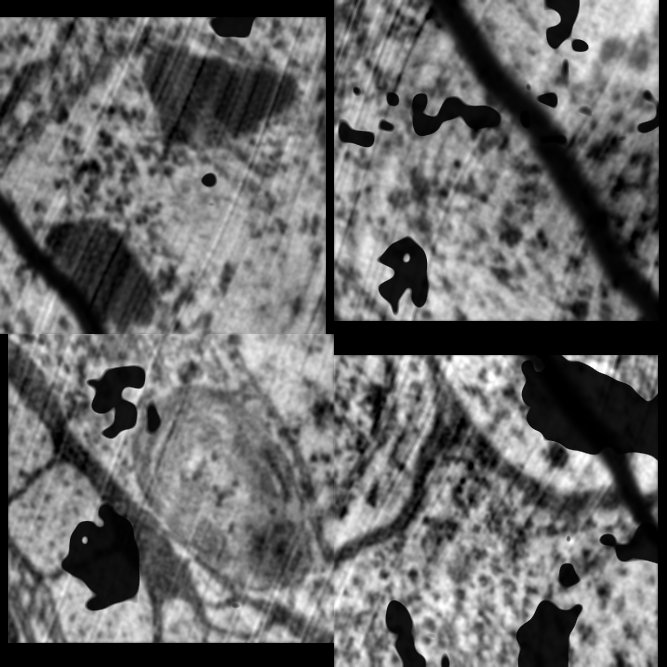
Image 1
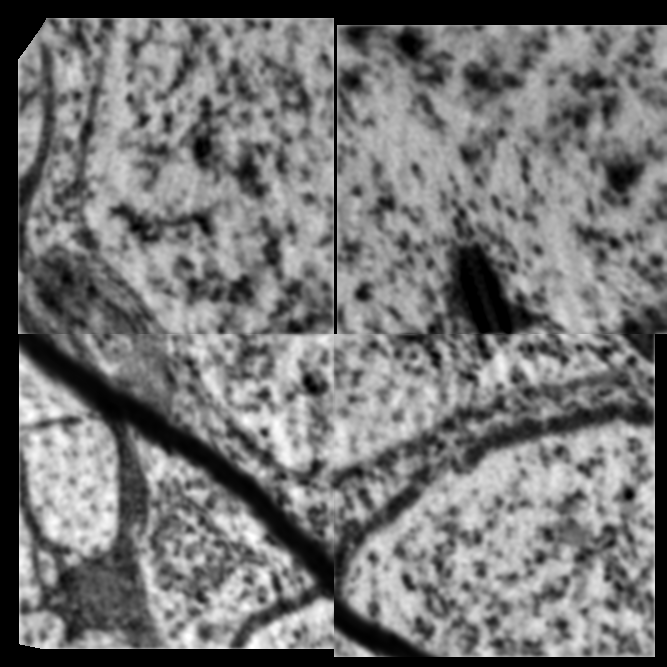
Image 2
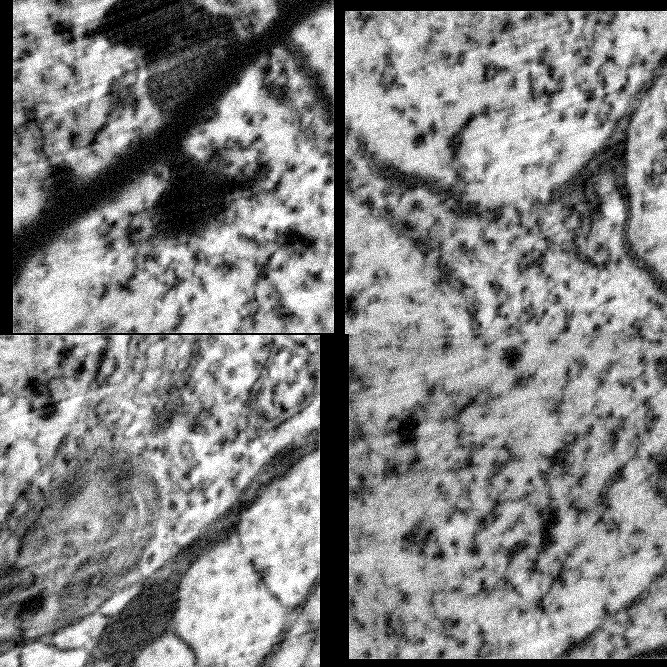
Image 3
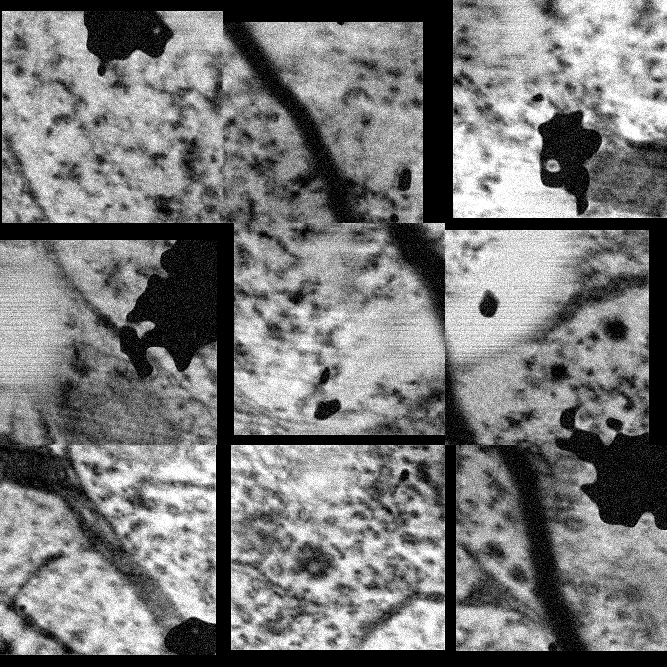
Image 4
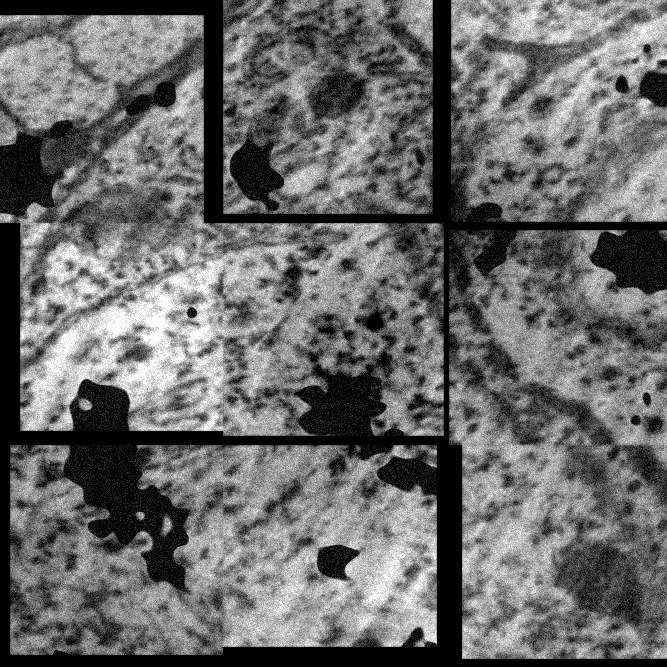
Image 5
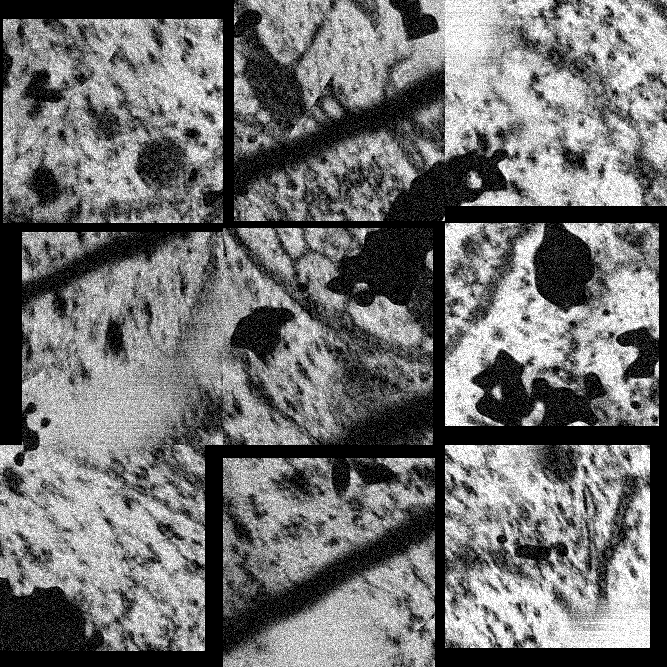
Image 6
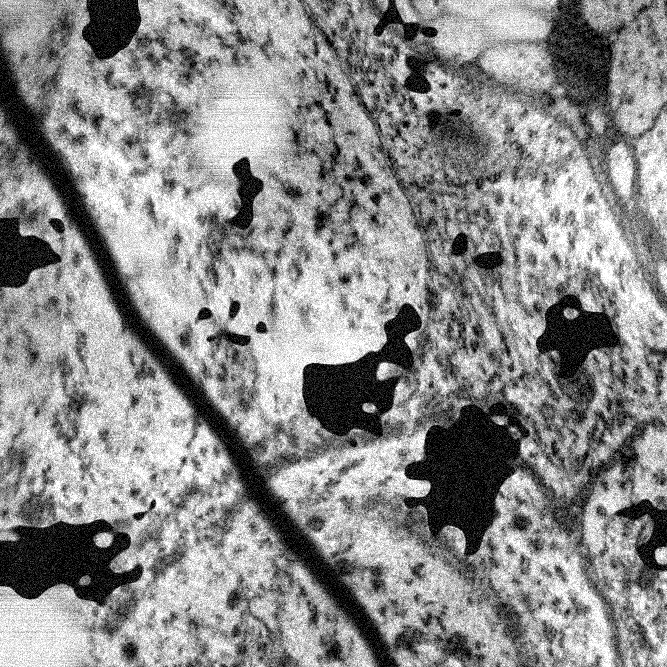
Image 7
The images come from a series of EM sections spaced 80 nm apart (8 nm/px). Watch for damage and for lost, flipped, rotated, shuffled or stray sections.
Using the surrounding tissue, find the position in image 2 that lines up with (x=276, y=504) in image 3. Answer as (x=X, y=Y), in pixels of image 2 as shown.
(x=100, y=468)

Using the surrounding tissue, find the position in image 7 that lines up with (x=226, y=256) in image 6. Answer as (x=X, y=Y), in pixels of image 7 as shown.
(x=350, y=5)

